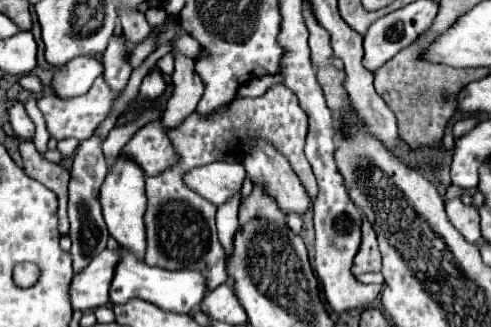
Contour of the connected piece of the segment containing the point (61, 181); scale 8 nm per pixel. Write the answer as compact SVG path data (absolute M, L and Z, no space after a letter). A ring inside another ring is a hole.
M21 141L19 145L21 157L23 157L23 169L25 173L43 183L47 189L55 191L59 197L59 231L61 235L69 233L69 221L67 221L67 183L71 179L69 169L61 163L49 163L43 161L43 157L37 153L33 141Z

